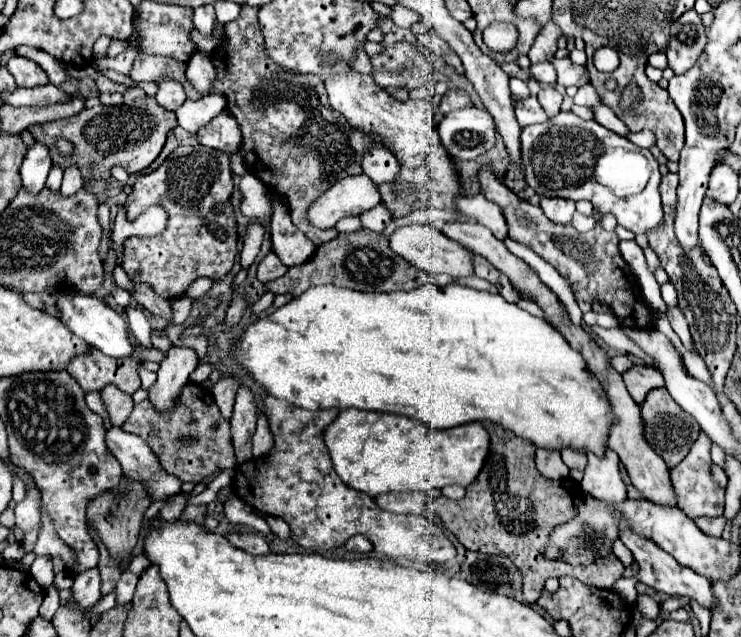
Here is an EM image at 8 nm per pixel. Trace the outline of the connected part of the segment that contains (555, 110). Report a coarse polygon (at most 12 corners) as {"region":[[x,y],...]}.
{"region":[[543,88],[537,98],[547,116],[557,116],[563,96],[551,88]]}

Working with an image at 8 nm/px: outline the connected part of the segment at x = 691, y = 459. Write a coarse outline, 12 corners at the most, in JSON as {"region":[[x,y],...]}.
{"region":[[699,434],[671,468],[677,508],[691,520],[723,516],[725,488],[711,474],[711,440]]}

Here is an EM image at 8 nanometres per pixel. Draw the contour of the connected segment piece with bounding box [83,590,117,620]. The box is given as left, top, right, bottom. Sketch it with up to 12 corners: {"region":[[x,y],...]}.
{"region":[[115,590],[99,600],[91,612],[83,618],[91,620],[93,614],[103,614],[115,608]]}

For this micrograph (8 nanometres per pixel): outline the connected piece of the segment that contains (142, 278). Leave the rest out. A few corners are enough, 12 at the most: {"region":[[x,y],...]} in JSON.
{"region":[[179,146],[135,180],[165,230],[125,242],[123,270],[181,298],[237,256],[229,156]]}

